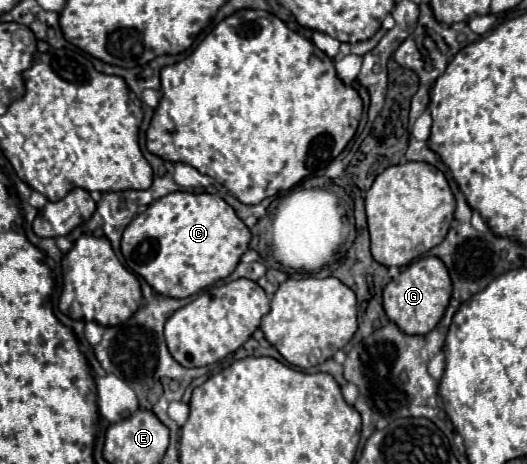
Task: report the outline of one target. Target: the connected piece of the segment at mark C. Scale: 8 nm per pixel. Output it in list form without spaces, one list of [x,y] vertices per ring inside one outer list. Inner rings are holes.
[[[172,192],[164,198],[152,202],[140,216],[136,216],[122,234],[122,254],[126,266],[142,276],[158,294],[170,298],[188,298],[198,294],[200,290],[216,284],[218,280],[228,278],[242,254],[248,250],[252,240],[246,224],[236,216],[236,212],[214,194],[192,194],[192,192]]]

